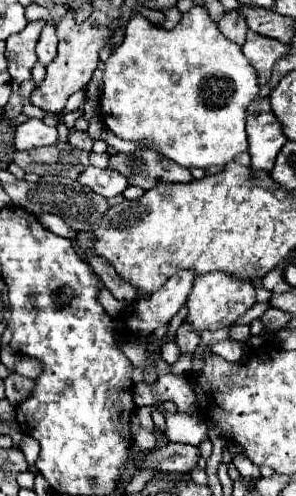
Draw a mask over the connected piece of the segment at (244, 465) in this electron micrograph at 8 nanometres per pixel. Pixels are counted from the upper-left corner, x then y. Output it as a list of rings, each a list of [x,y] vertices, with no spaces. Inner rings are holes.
[[[240,453],[240,455],[236,455],[234,460],[232,460],[236,469],[240,471],[240,475],[244,475],[244,477],[260,477],[260,471],[258,471],[258,467],[244,455],[244,453]]]

